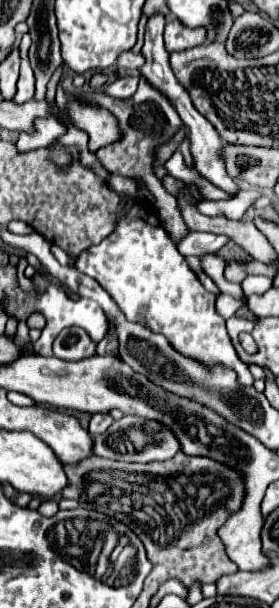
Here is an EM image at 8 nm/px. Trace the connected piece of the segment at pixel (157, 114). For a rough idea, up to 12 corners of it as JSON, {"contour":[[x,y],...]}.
{"contour":[[141,78],[135,96],[97,98],[121,118],[123,140],[95,156],[105,170],[143,178],[155,146],[182,126],[171,100]]}

